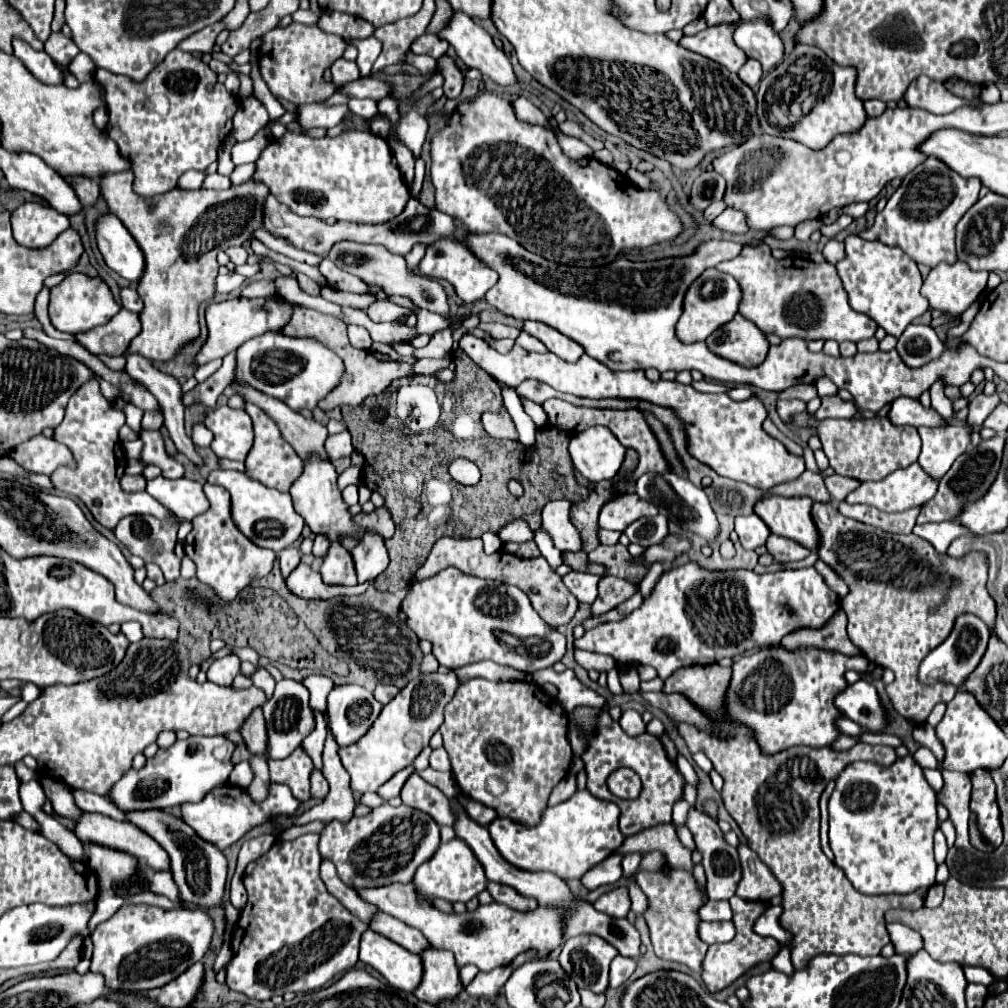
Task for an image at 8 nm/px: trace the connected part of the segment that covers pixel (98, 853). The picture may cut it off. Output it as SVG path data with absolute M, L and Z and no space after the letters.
M82 842L84 846L84 852L88 854L90 858L90 868L92 872L98 876L98 884L100 884L100 896L98 896L98 904L96 904L96 912L94 916L90 918L90 930L94 930L100 922L108 920L122 904L124 904L124 896L120 896L118 890L136 890L140 882L134 882L134 880L140 880L140 862L136 858L132 858L128 852L122 852L122 850L114 850L114 848L108 848L108 846L100 846L100 844L94 844L94 842Z

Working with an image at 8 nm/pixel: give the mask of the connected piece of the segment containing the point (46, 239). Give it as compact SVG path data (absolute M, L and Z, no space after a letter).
M40 202L20 204L12 212L10 222L12 222L14 240L28 248L48 246L60 232L64 232L70 226L68 216Z

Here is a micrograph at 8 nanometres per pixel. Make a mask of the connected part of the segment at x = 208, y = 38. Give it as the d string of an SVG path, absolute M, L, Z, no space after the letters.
M216 22L208 28L202 28L200 32L184 38L176 48L178 50L184 50L184 52L212 52L212 46L214 46L214 40L218 36L218 32L224 30L224 24L222 22Z

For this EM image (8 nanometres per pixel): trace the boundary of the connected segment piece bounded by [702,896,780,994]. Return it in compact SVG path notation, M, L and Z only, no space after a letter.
M732 896L730 900L730 906L732 906L732 922L736 926L736 936L732 942L726 942L726 944L714 944L708 948L708 954L704 958L704 972L702 972L702 980L708 988L708 992L720 992L724 988L728 988L732 982L736 982L742 974L746 974L750 968L754 968L756 964L760 962L770 962L776 954L778 954L778 948L780 944L774 940L774 938L766 938L766 936L760 936L754 932L754 922L756 918L760 916L770 905L766 905L761 901L749 901L738 896Z

